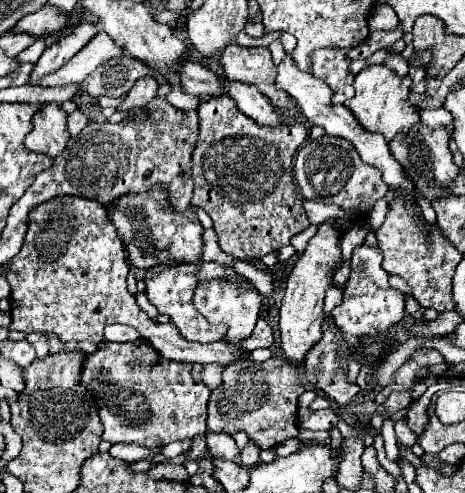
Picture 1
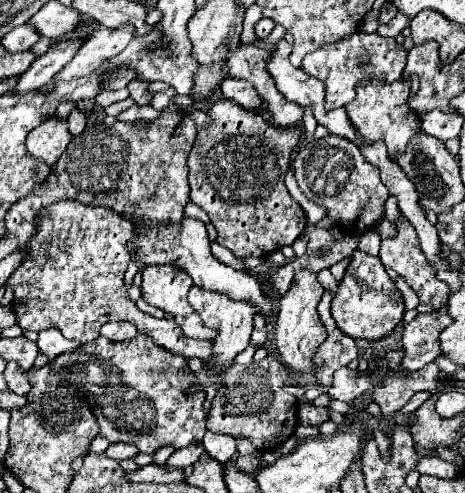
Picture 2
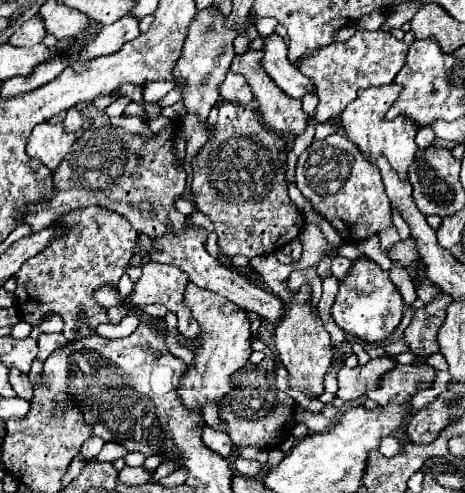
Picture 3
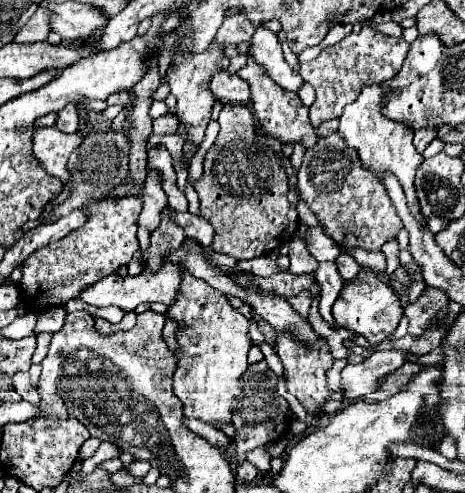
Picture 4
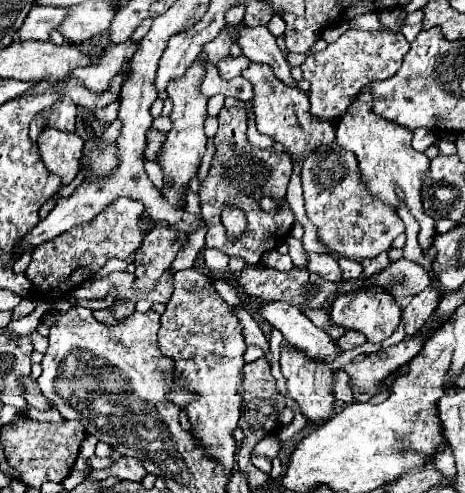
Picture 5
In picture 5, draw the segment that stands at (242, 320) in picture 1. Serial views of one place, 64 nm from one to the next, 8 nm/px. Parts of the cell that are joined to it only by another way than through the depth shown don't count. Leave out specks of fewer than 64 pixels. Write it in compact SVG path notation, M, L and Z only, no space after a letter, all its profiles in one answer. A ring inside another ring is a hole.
M194 268L174 274L174 294L162 314L158 346L176 362L178 384L192 388L192 392L200 396L196 404L188 404L188 408L184 408L192 424L192 434L216 460L216 472L230 476L236 456L232 430L238 426L240 418L240 384L242 366L246 364L242 356L246 352L246 342L238 318L216 292L206 274Z

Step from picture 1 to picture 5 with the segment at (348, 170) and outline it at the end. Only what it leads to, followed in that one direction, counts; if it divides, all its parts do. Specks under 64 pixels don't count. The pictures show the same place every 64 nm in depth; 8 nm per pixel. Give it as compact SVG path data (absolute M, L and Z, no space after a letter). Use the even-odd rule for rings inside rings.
M336 140L322 144L304 160L302 166L302 188L306 200L306 216L318 228L322 244L334 254L352 260L374 258L388 250L398 234L404 232L404 222L394 208L388 208L380 198L368 192L366 184L360 182L360 168L352 152L344 152Z

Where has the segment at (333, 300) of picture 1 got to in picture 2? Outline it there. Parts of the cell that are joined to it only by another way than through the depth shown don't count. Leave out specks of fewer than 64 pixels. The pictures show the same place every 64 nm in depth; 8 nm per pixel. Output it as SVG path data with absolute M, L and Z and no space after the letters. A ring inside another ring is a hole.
M323 269L318 273L318 281L323 284L325 290L328 290L332 296L336 294L339 282L332 276L329 269Z

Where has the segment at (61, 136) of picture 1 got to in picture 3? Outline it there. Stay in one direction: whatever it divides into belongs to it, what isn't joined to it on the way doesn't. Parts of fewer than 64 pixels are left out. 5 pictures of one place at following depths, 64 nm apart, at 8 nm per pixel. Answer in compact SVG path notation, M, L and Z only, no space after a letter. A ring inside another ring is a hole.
M44 122L30 132L26 152L28 156L42 160L50 170L54 170L74 142L76 134L66 134L62 124Z

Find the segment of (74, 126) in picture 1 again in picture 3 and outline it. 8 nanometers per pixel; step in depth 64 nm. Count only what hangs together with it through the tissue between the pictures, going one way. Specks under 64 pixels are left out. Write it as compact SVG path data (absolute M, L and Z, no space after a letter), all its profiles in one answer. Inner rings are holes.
M76 108L68 110L66 120L64 120L64 128L66 128L66 132L78 132L82 128L82 116Z

